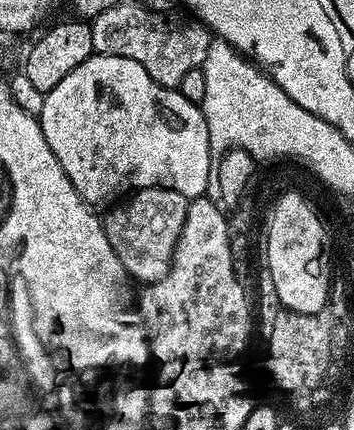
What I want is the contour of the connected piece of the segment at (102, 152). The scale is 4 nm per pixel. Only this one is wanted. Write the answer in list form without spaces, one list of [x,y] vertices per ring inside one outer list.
[[[93,54],[83,65],[71,69],[55,89],[45,92],[39,122],[51,153],[55,153],[59,165],[63,165],[63,173],[67,173],[71,185],[75,185],[90,208],[108,208],[126,193],[143,187],[175,189],[188,200],[202,198],[208,187],[210,190],[215,159],[209,150],[205,115],[198,104],[177,89],[156,83],[139,61]]]

